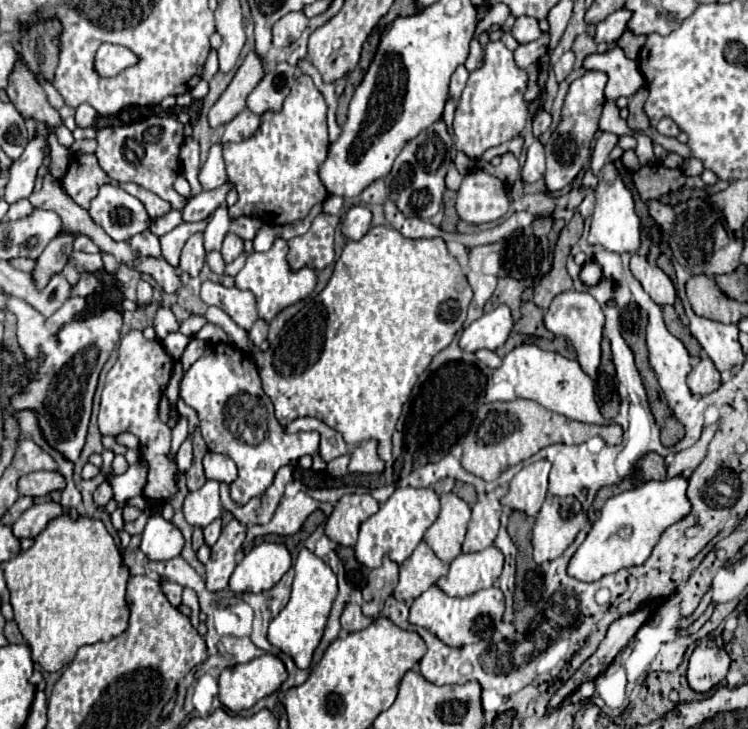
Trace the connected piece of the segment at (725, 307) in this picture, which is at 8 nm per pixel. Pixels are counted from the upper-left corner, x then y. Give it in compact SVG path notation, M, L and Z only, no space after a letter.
M695 275L685 285L687 299L695 315L705 319L717 319L721 323L731 323L729 299L719 291L715 283L709 283L707 275Z

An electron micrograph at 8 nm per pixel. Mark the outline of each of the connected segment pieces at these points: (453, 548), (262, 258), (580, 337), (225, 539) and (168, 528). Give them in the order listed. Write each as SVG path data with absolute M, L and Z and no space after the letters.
M453 493L441 495L441 513L425 531L425 543L443 563L451 563L461 553L461 543L471 519L471 507Z
M277 237L269 251L251 253L247 257L245 267L235 277L235 285L239 289L249 289L255 295L255 299L257 299L257 315L265 323L271 323L277 313L281 313L289 305L305 299L307 295L311 295L311 291L315 289L315 283L317 283L317 273L307 269L307 267L297 271L297 273L291 273L285 257L287 257L287 241Z
M567 291L561 293L553 299L551 307L545 313L545 327L555 335L555 337L567 337L577 353L577 361L583 367L583 371L594 381L598 377L598 368L601 361L601 341L603 339L603 327L605 315L595 301L593 295L587 291Z
M233 519L221 533L219 541L211 547L211 557L205 563L207 567L207 589L223 591L229 585L229 577L235 569L235 553L245 539L245 525Z
M161 515L149 517L143 539L141 539L141 551L147 555L149 561L165 561L173 559L183 549L183 535L181 531L165 521Z

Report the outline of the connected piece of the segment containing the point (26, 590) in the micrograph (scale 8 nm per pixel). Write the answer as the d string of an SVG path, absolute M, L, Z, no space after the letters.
M65 511L47 523L27 551L3 563L3 571L19 631L31 649L31 659L45 671L59 671L75 657L79 647L111 641L127 629L129 611L125 603L125 587L129 571L121 561L119 547L99 519L91 519L87 515L71 519Z

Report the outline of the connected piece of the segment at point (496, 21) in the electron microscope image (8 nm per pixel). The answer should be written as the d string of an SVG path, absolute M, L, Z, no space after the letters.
M497 3L497 5L477 23L473 37L479 40L482 32L486 31L491 25L503 25L507 17L509 17L509 7L507 7L505 3Z

